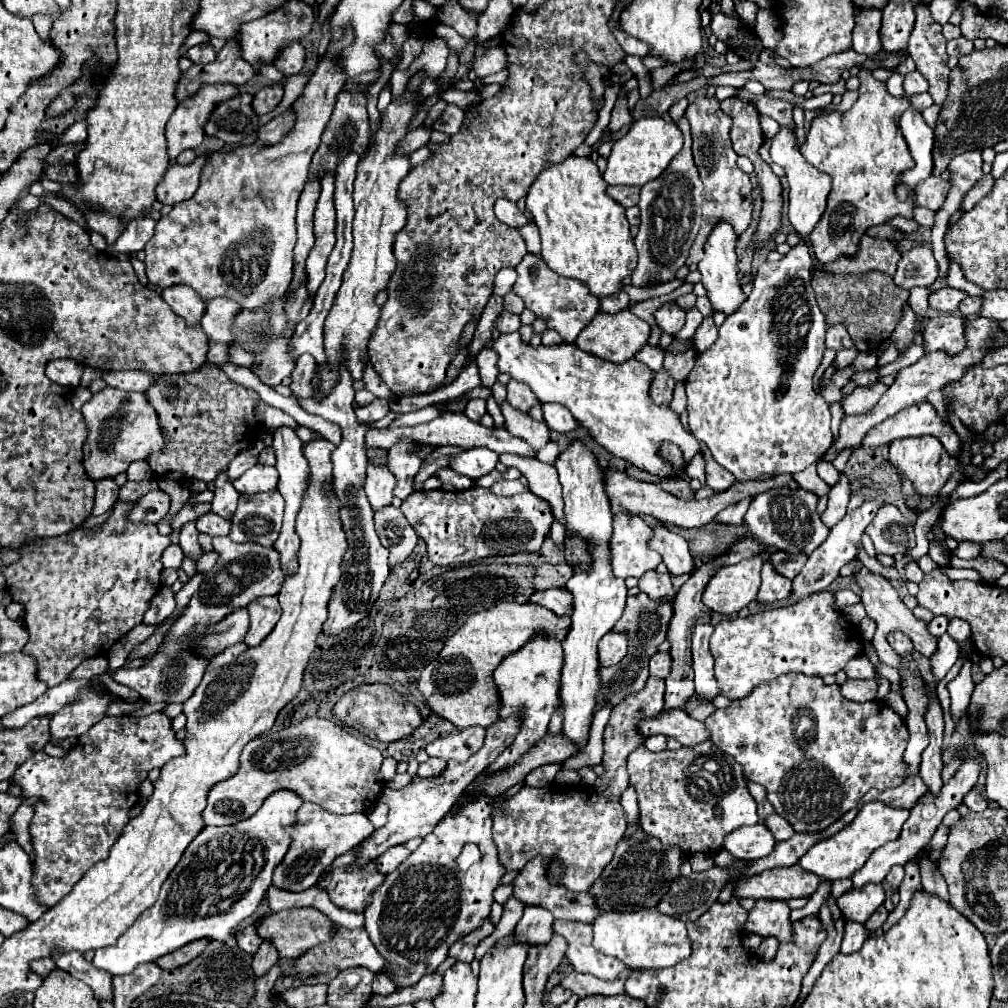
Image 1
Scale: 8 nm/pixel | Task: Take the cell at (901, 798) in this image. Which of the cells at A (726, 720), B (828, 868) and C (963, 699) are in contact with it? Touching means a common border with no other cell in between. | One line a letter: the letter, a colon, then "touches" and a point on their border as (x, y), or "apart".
A: touches (879, 790)
B: touches (884, 803)
C: apart

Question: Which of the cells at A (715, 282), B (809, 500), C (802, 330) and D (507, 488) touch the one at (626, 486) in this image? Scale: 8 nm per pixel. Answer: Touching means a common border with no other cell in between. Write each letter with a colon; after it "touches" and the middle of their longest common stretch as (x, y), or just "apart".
A: apart
B: touches (759, 493)
C: touches (747, 480)
D: apart

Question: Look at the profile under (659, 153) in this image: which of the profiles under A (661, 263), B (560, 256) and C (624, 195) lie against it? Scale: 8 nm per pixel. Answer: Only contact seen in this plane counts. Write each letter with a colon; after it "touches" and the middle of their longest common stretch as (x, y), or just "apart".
A: touches (672, 158)
B: touches (604, 180)
C: touches (625, 184)

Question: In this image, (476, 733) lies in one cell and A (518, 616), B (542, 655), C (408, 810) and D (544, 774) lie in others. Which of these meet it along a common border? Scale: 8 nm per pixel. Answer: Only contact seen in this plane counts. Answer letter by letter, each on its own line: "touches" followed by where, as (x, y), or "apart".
A: touches (472, 725)
B: apart
C: touches (471, 755)
D: apart

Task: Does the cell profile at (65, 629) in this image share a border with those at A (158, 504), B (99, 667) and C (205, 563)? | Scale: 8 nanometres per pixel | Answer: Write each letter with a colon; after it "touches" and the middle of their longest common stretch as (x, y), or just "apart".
A: touches (138, 521)
B: touches (83, 661)
C: apart

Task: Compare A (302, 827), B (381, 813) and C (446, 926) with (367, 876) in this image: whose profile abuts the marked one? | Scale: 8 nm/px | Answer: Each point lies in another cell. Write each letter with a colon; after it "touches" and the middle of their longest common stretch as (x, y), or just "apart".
A: touches (321, 875)
B: apart
C: touches (372, 894)

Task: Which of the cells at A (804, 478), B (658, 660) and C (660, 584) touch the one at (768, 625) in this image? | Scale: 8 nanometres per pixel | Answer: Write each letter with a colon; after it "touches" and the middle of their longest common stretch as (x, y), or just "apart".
A: apart
B: apart
C: apart

